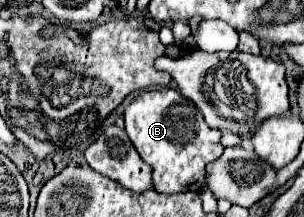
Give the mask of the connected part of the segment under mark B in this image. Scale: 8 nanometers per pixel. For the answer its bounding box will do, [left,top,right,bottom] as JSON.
[124,87,224,193]

